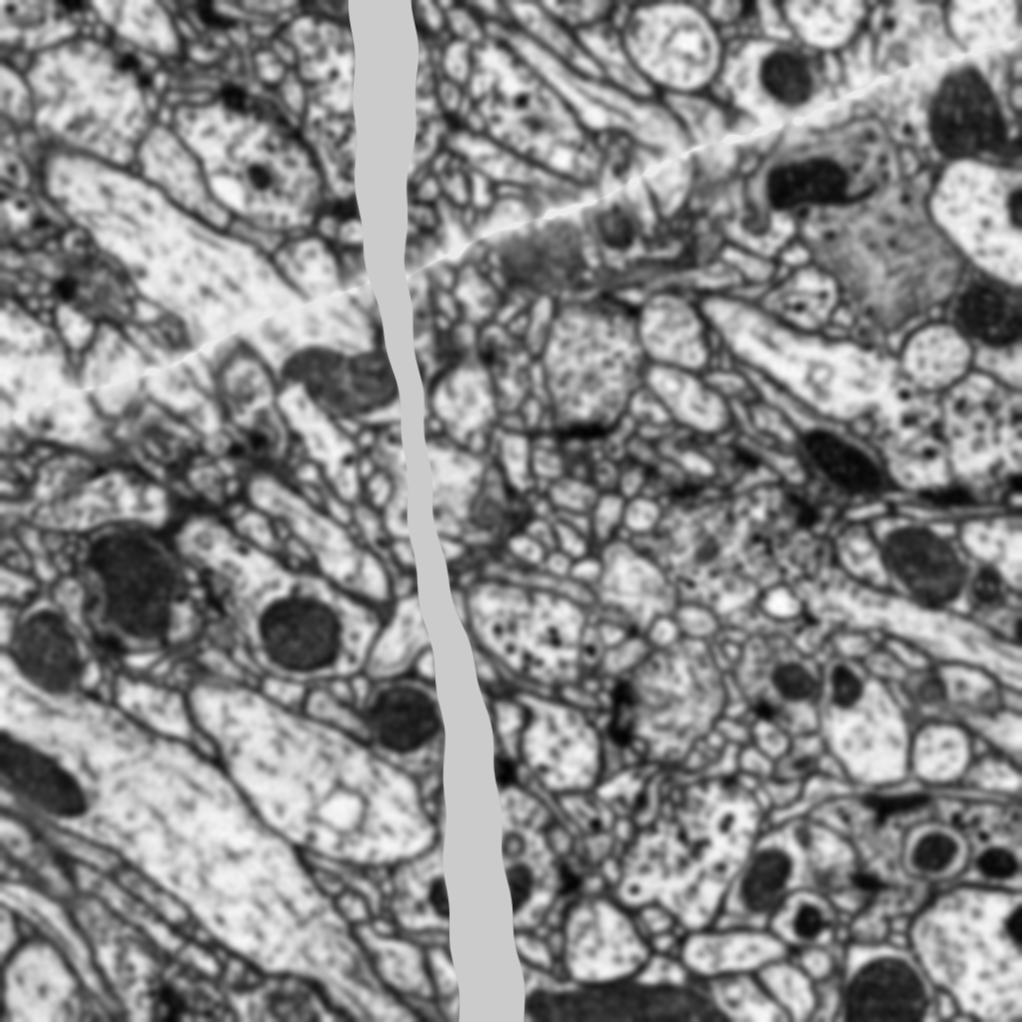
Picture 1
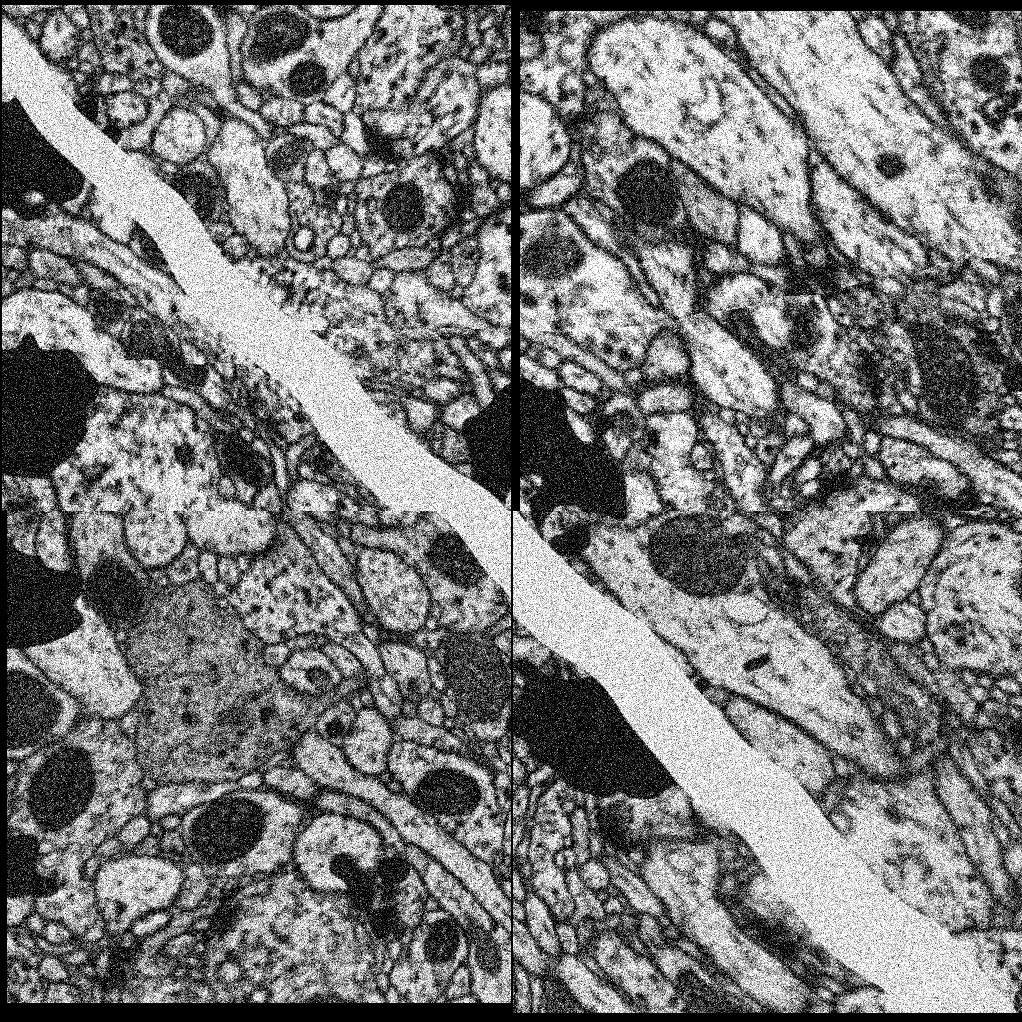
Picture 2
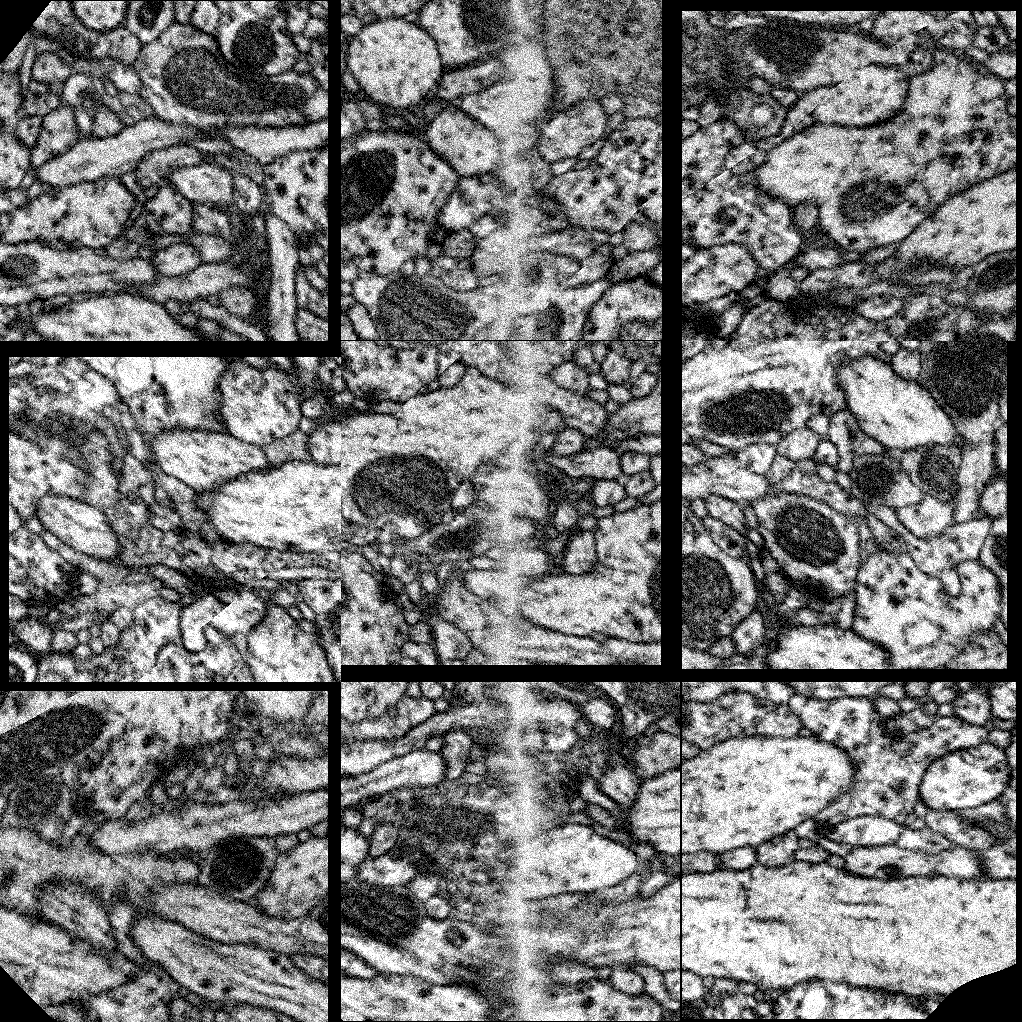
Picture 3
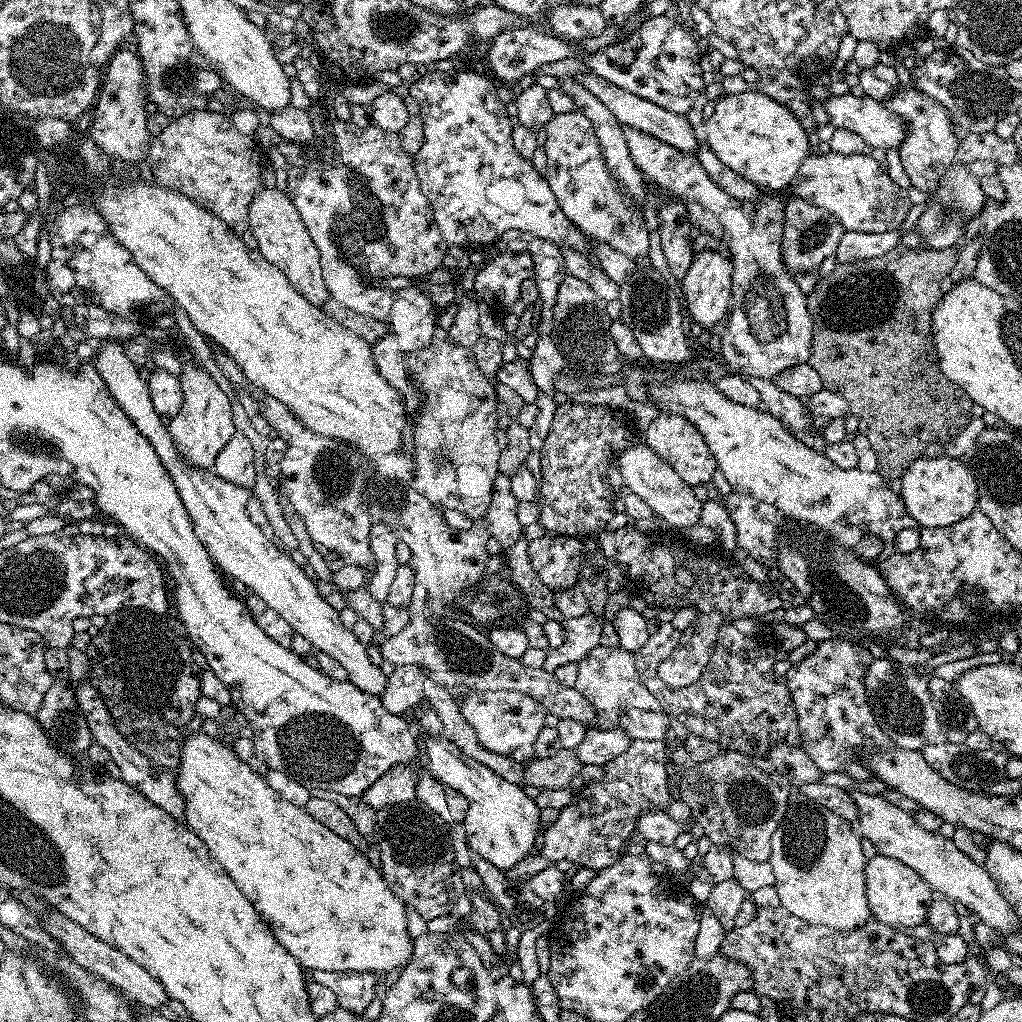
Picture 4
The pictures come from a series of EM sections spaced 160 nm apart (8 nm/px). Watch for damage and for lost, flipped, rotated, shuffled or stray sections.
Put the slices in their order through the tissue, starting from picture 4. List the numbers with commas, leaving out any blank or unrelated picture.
4, 1, 2, 3

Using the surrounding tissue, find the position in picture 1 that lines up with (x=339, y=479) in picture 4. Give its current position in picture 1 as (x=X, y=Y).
(x=272, y=378)

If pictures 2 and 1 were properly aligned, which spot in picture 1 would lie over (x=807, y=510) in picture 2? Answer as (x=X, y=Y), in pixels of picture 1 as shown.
(x=264, y=448)

